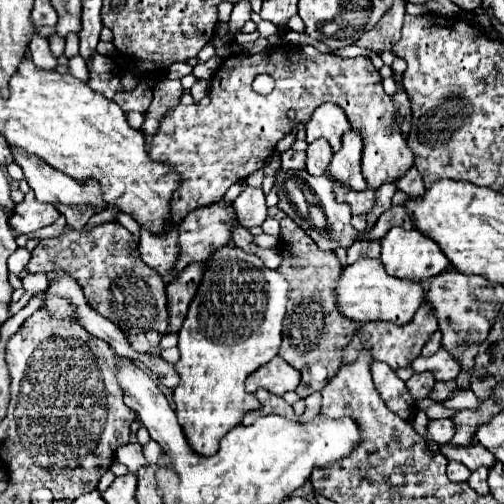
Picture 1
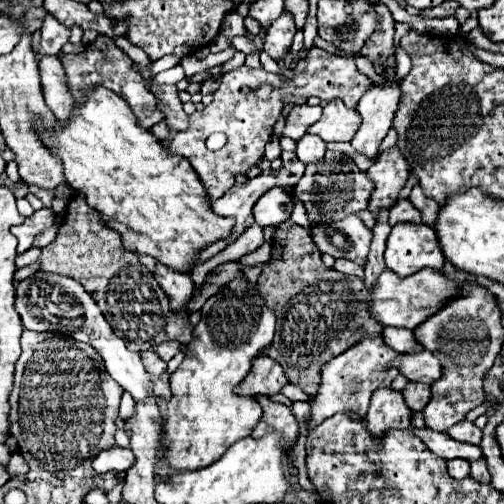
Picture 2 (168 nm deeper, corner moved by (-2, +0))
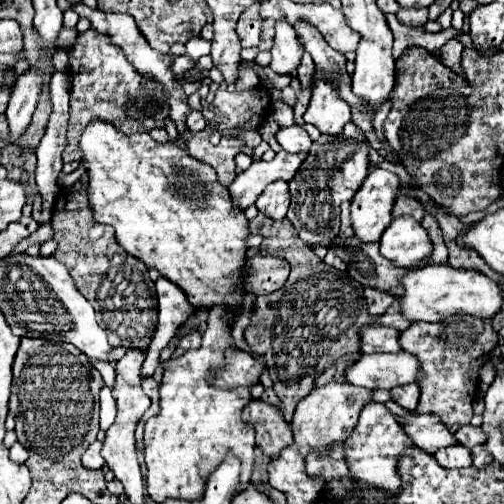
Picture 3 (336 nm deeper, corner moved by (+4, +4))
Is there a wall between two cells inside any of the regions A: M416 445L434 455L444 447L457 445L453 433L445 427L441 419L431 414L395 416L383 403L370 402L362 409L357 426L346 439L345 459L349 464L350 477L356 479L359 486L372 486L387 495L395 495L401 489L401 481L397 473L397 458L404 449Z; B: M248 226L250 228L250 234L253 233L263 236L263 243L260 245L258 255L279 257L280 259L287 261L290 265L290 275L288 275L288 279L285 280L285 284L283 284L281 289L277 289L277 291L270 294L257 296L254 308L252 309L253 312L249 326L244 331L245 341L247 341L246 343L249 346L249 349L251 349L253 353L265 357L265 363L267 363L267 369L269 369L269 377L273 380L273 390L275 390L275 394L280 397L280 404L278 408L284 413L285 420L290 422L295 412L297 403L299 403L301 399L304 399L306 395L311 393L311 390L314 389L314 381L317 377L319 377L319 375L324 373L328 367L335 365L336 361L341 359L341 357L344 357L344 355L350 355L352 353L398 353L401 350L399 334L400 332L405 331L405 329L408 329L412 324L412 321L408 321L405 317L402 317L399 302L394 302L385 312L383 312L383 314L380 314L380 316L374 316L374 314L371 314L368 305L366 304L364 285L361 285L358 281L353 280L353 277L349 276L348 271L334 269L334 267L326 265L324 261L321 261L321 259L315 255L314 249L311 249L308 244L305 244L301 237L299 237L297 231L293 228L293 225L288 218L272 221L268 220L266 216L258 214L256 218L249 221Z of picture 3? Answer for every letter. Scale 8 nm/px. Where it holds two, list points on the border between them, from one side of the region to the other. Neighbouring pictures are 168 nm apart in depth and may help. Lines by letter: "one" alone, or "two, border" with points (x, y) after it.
A: two, border (397, 416), (396, 420), (413, 443)
B: two, border (400, 331), (392, 326), (377, 323), (366, 325), (359, 332), (360, 352)

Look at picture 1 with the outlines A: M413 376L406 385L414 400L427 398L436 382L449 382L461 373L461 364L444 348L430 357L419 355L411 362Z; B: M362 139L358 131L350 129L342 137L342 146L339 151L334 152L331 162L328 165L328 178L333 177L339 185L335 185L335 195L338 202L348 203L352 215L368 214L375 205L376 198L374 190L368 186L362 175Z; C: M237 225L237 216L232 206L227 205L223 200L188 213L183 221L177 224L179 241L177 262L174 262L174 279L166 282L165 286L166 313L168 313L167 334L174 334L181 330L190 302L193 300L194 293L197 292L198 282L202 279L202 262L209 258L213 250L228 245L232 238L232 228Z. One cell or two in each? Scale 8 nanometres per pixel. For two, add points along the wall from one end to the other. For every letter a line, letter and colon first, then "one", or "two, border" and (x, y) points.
A: two, border (414, 372), (428, 370), (436, 381)
B: two, border (338, 185), (353, 191), (362, 190), (367, 185)
C: two, border (201, 262), (191, 262), (174, 274)

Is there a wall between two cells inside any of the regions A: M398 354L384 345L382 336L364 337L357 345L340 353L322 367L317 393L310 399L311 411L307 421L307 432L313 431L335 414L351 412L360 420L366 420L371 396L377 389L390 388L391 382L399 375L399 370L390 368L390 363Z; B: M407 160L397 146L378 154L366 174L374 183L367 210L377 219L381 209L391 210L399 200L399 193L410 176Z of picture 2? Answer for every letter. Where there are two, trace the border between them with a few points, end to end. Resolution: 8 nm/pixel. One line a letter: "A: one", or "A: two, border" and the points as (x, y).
A: one
B: one

